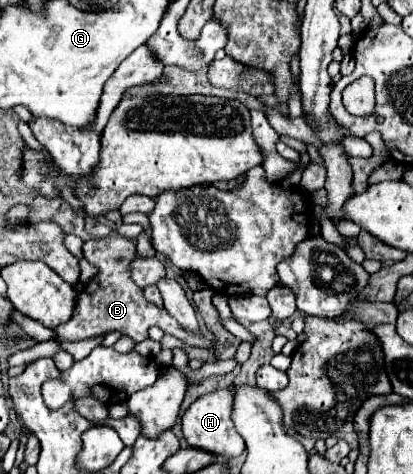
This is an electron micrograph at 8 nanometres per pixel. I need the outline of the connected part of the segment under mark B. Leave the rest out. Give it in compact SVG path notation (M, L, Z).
M109 235L103 239L85 241L83 257L93 267L97 267L97 273L91 277L85 291L79 293L71 319L55 329L55 341L57 343L83 341L83 339L91 339L91 337L97 337L97 335L103 335L109 331L119 331L121 335L127 335L135 341L145 341L147 329L151 325L157 325L165 333L185 341L187 345L207 347L207 339L203 339L201 335L191 335L189 331L183 331L179 327L179 323L165 309L159 309L145 301L143 291L129 277L129 263L131 263L133 255L135 255L135 241L121 237L121 235Z

